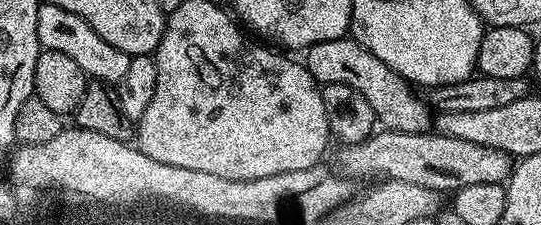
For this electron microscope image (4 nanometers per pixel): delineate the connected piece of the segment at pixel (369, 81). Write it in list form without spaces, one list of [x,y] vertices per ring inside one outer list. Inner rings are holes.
[[[353,38],[317,42],[306,49],[305,66],[316,84],[324,86],[331,83],[343,83],[352,87],[357,94],[365,98],[375,112],[375,118],[384,129],[392,132],[425,132],[432,127],[433,112],[428,101],[418,96],[416,89],[401,74],[397,74],[381,58],[369,54]]]

